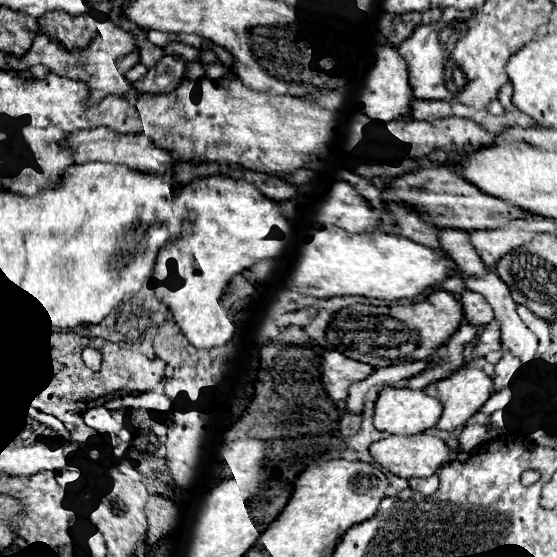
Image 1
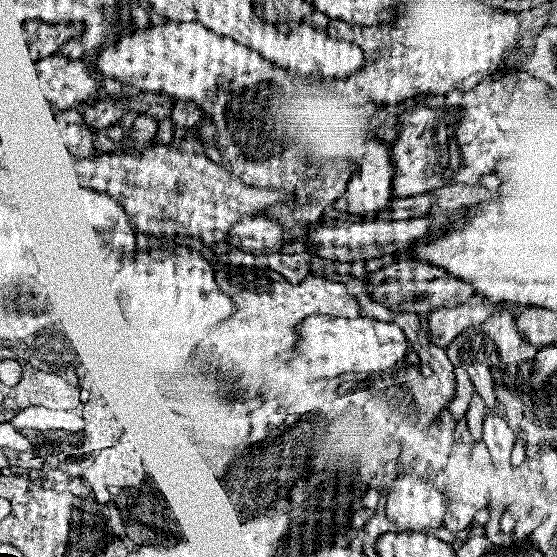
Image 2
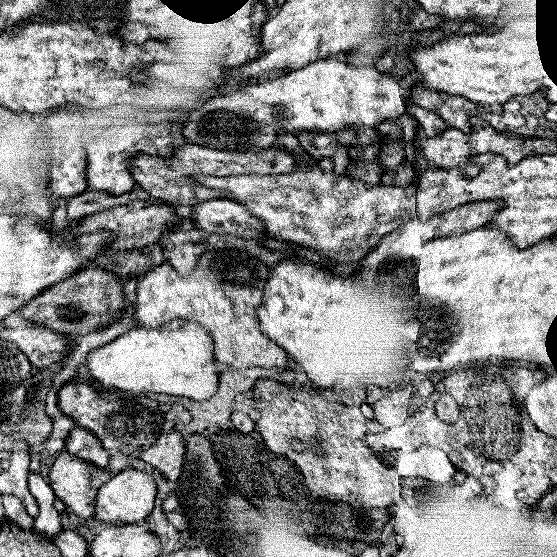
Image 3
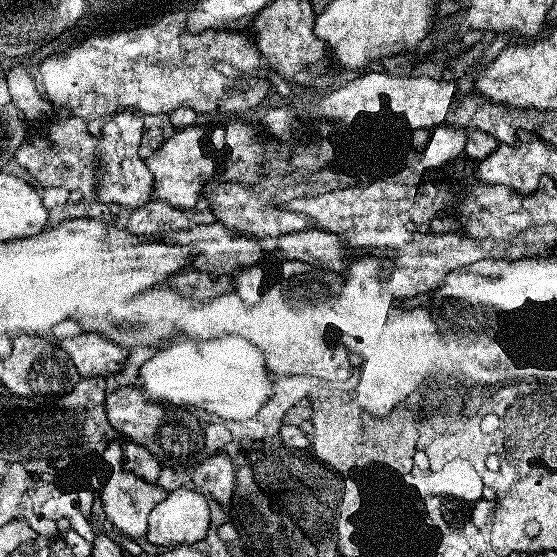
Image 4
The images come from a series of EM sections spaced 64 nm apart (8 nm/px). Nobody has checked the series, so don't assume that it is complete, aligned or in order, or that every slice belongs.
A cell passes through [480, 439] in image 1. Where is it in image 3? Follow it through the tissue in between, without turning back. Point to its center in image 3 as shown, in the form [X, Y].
[72, 548]

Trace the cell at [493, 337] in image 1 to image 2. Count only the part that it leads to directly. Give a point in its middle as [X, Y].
[474, 419]

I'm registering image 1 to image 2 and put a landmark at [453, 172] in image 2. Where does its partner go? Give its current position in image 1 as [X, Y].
[454, 87]

